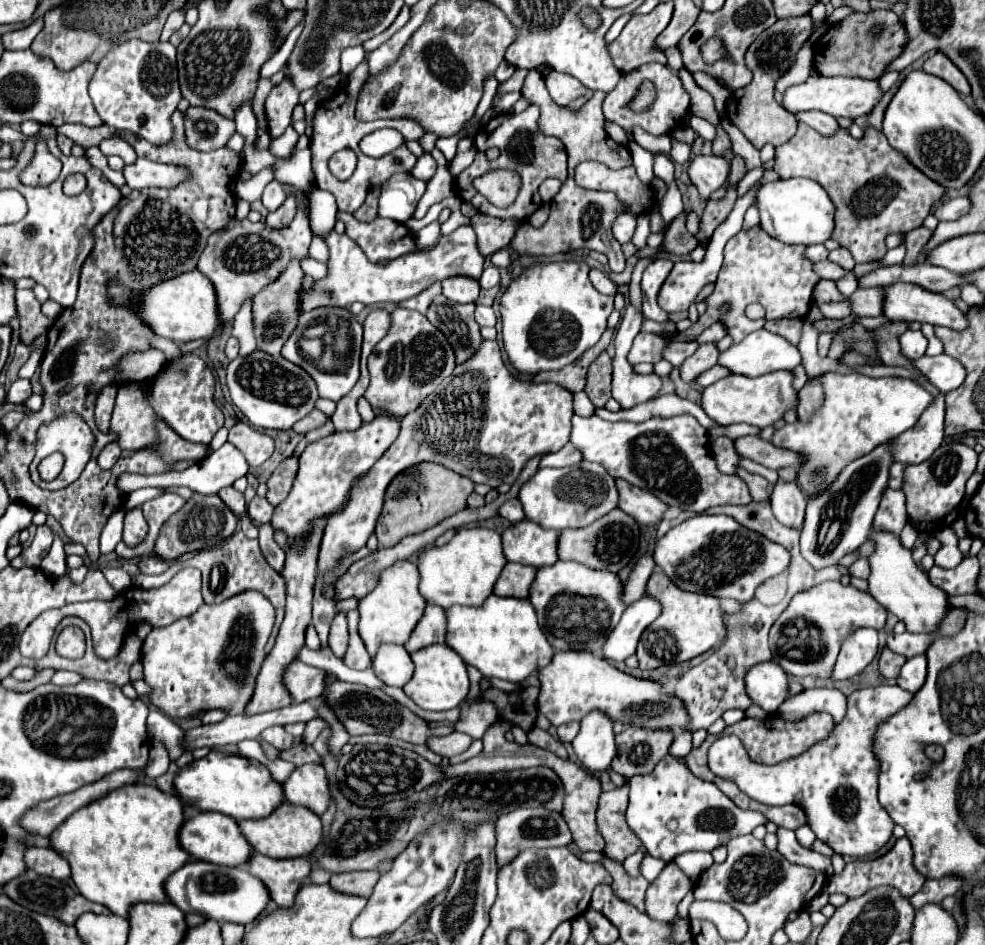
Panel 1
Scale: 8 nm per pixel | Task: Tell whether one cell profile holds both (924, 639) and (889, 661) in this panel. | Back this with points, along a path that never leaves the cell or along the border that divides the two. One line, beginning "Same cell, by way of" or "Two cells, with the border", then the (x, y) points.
Two cells, with the border (887, 645), (888, 648), (890, 648), (890, 650), (893, 650), (895, 653), (902, 654), (902, 656), (905, 656), (907, 659)

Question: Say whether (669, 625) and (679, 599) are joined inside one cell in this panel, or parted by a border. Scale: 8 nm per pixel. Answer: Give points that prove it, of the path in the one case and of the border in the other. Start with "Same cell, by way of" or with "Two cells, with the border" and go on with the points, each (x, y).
Same cell, by way of (674, 612)

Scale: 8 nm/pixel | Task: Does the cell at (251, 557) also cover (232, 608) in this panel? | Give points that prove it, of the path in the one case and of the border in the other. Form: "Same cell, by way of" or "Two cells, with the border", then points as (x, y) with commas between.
Two cells, with the border (206, 603), (221, 604), (228, 600), (228, 598), (234, 597), (236, 594), (245, 593), (245, 591), (264, 593), (266, 598)

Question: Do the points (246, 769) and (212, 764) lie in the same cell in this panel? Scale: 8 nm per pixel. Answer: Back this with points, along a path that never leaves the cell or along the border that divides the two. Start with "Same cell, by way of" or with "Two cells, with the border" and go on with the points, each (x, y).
Same cell, by way of (229, 770)

